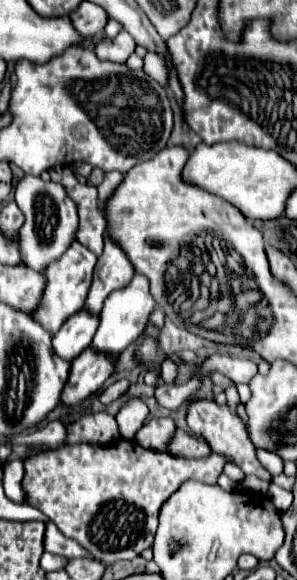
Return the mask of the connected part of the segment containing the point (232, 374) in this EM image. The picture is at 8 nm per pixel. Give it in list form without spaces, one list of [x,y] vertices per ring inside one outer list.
[[[213,353],[199,365],[199,369],[193,375],[209,377],[213,371],[223,373],[235,385],[239,385],[239,383],[249,383],[249,379],[257,373],[257,367],[255,367],[255,363],[251,359],[231,357],[231,355],[223,355],[223,353]]]

